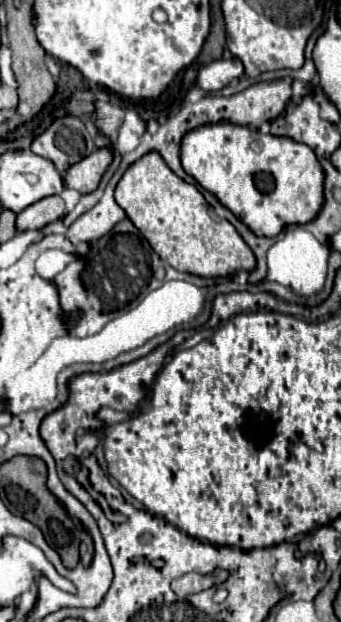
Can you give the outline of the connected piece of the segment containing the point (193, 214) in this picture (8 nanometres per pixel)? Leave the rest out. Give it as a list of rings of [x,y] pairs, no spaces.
[[[146,154],[134,162],[118,182],[114,198],[152,250],[180,272],[216,278],[256,268],[256,258],[226,218],[228,212],[220,204],[210,206],[196,186],[184,182],[166,166],[160,154]]]

